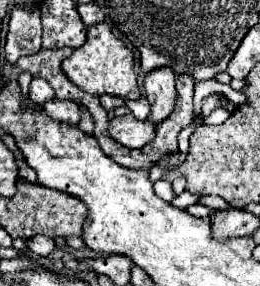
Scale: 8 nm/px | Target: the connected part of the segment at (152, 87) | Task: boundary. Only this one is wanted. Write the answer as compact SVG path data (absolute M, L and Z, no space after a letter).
M157 68L155 72L145 74L143 86L151 104L147 122L157 126L161 120L169 118L169 112L173 112L175 108L175 74L171 72L171 68Z

